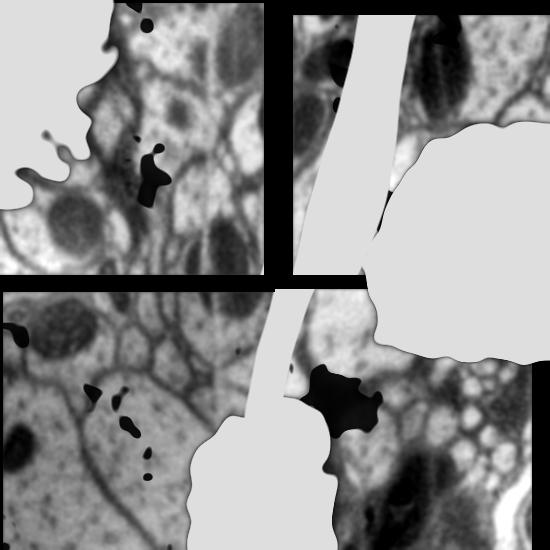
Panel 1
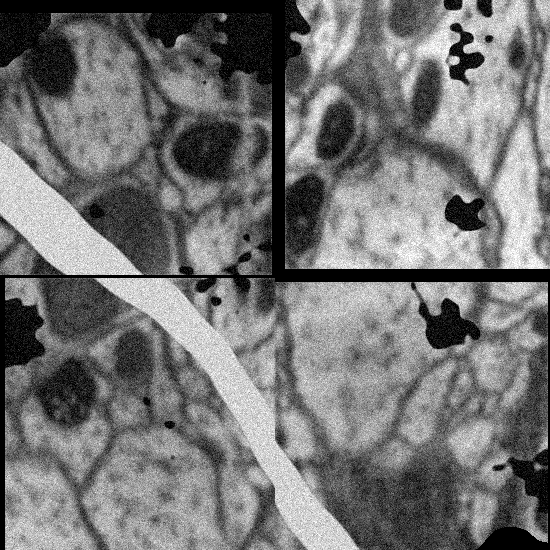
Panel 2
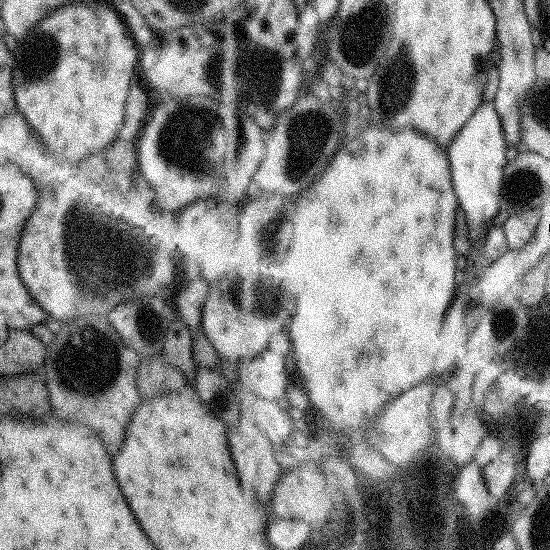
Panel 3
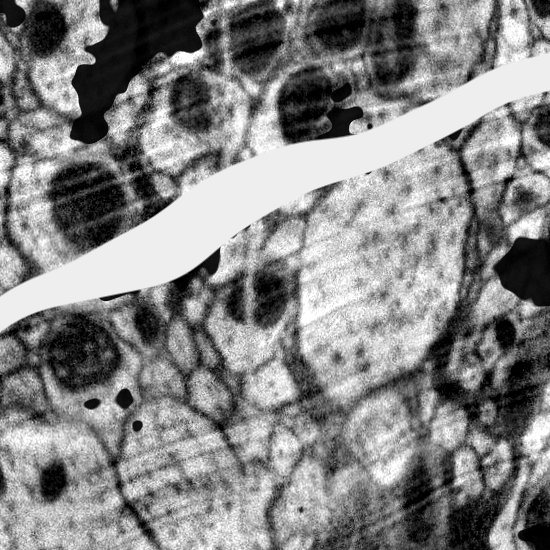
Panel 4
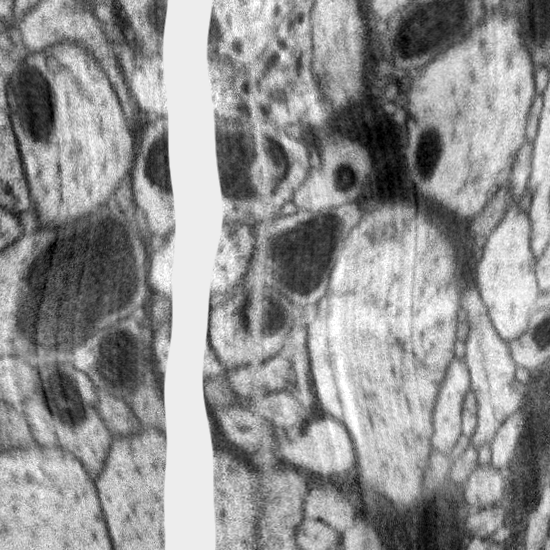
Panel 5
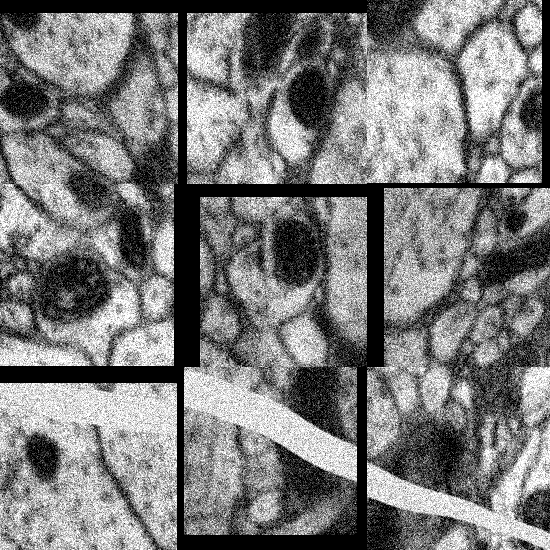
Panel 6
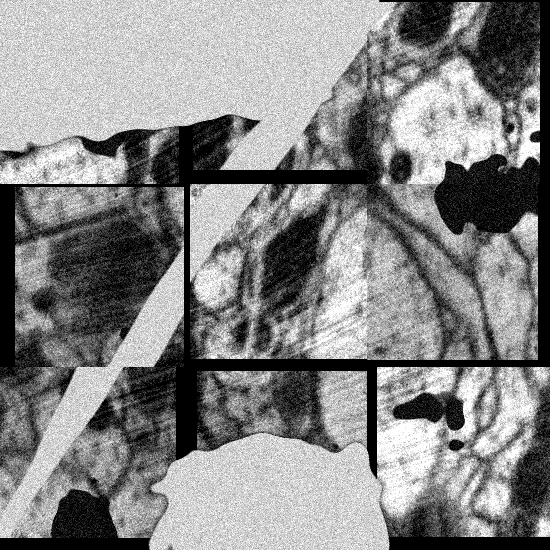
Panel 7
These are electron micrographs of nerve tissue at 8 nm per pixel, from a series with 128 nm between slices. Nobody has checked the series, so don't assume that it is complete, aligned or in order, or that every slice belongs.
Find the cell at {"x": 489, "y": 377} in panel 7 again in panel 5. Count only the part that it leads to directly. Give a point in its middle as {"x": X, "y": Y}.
{"x": 449, "y": 424}

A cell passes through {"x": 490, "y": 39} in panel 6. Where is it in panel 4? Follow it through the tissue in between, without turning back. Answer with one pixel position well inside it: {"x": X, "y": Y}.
{"x": 492, "y": 153}

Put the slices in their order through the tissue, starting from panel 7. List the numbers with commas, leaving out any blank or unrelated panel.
7, 5, 2, 3, 4, 1, 6

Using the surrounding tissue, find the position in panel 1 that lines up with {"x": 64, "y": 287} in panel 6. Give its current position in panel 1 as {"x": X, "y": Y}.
{"x": 54, "y": 314}

